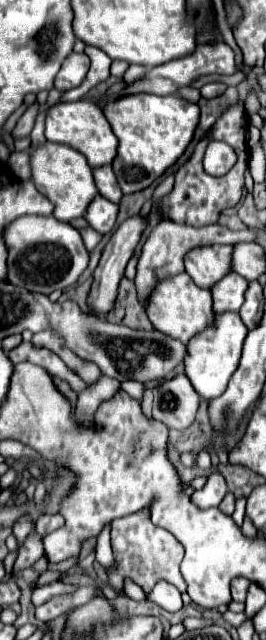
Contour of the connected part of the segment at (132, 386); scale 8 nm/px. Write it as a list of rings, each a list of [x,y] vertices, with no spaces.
[[[124,381],[124,383],[122,383],[122,389],[126,389],[126,393],[128,393],[132,399],[136,399],[136,401],[142,403],[144,389],[146,389],[142,383],[138,383],[138,381]]]

